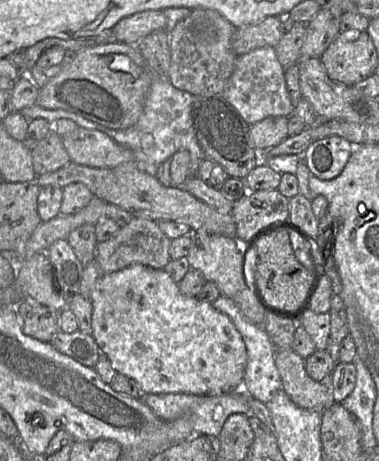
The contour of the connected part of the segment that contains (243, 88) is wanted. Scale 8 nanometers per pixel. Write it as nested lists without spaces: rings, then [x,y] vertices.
[[[271,46],[257,48],[237,57],[223,95],[249,125],[269,116],[291,116],[295,109],[287,90],[285,70]]]

